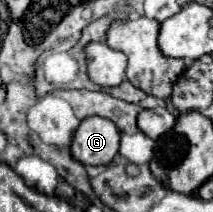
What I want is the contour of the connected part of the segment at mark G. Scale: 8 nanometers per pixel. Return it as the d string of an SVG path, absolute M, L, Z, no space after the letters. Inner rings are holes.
M101 116L85 118L73 136L73 158L85 166L107 166L119 152L119 138L121 132L111 120Z

